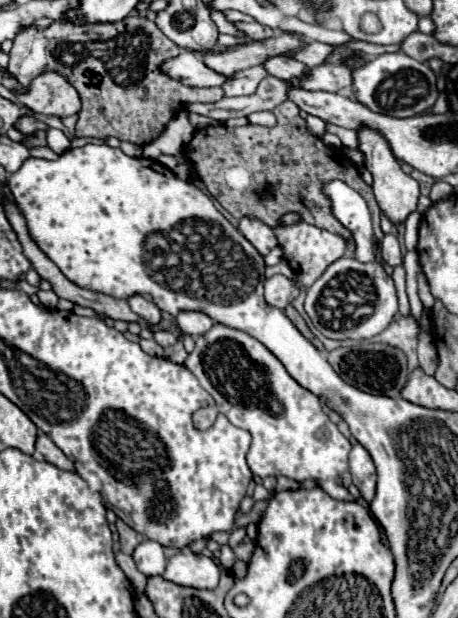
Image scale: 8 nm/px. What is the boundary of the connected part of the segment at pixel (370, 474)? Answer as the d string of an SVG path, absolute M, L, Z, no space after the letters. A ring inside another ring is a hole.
M356 443L350 451L350 473L352 473L352 483L370 503L376 493L376 467L370 453L366 453L366 449L360 443Z

